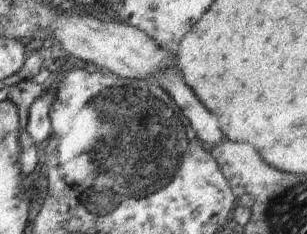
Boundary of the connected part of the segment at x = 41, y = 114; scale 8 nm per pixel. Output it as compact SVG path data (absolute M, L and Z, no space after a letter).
M56 88L50 91L44 91L40 98L32 102L29 110L28 134L32 142L40 149L51 134L51 120L49 117L50 104L56 98Z

